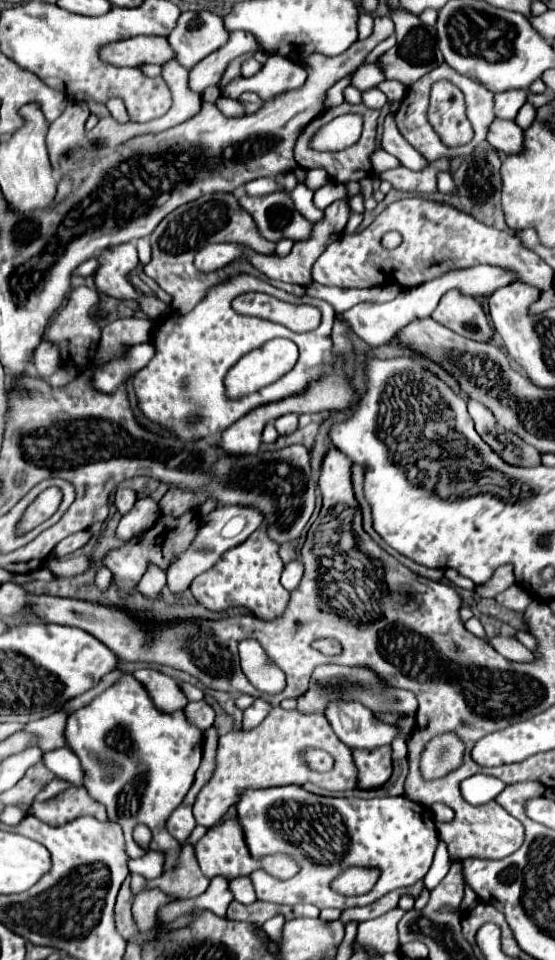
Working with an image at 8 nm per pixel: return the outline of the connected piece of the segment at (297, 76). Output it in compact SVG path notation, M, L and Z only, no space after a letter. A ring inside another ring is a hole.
M269 55L263 69L253 77L239 77L233 79L229 85L221 89L223 97L239 97L245 91L255 91L263 101L271 99L277 93L297 89L305 83L305 71L295 61L283 57L283 55Z

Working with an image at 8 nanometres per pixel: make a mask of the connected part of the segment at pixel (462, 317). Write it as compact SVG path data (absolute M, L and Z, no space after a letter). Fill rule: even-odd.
M451 289L445 293L445 297L441 297L431 317L467 339L481 341L493 337L483 307L471 295L463 295L457 289Z

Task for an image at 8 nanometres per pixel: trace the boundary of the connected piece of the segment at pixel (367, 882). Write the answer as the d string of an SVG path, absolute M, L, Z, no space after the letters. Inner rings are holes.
M347 867L333 880L331 887L341 895L365 895L377 883L381 871L377 867Z

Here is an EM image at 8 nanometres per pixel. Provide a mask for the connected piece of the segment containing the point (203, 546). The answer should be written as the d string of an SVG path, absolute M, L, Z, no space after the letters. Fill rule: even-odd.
M221 505L221 507L217 507L215 511L211 511L209 515L203 515L203 517L201 517L201 527L199 527L197 539L195 539L193 545L173 563L173 567L171 567L169 573L167 573L167 585L169 585L171 593L177 595L177 597L183 595L183 593L191 587L191 583L193 583L193 579L195 579L197 575L201 575L203 571L211 569L227 549L231 549L231 547L243 543L261 523L263 523L263 515L259 515L259 509L257 509L257 507L245 507L245 505ZM235 515L243 515L243 517L247 519L245 529L243 529L239 535L235 535L233 539L221 537L221 529L223 529L225 523L227 523L231 517L235 517Z

